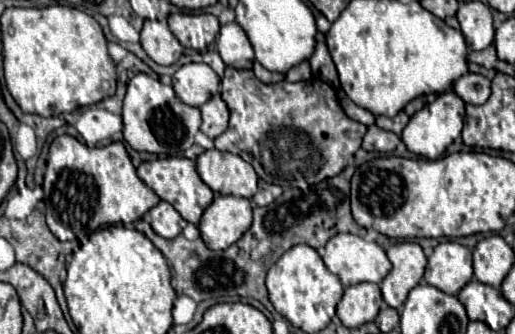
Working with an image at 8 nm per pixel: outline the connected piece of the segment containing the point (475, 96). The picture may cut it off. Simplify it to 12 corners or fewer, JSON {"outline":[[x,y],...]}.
{"outline":[[479,73],[463,75],[453,91],[465,103],[483,105],[491,81]]}

